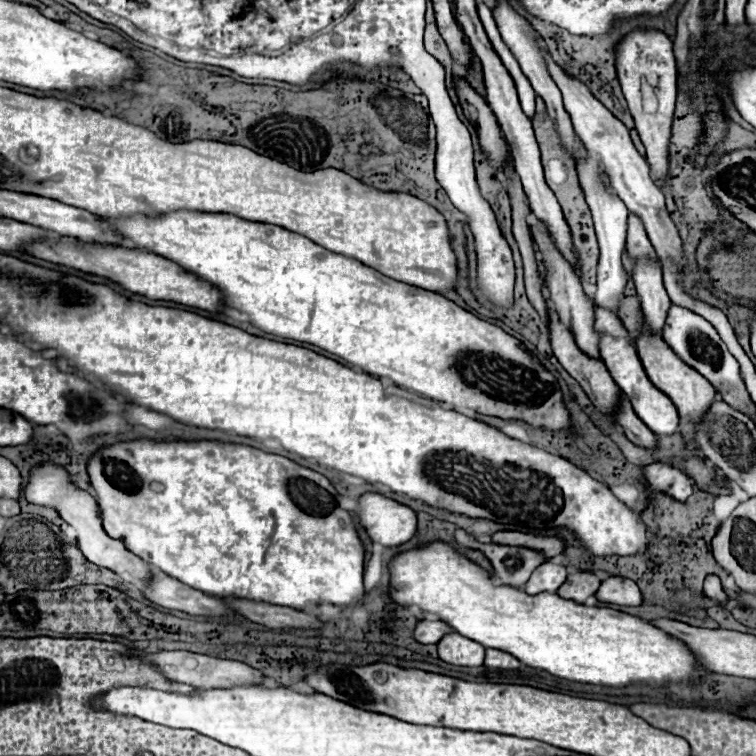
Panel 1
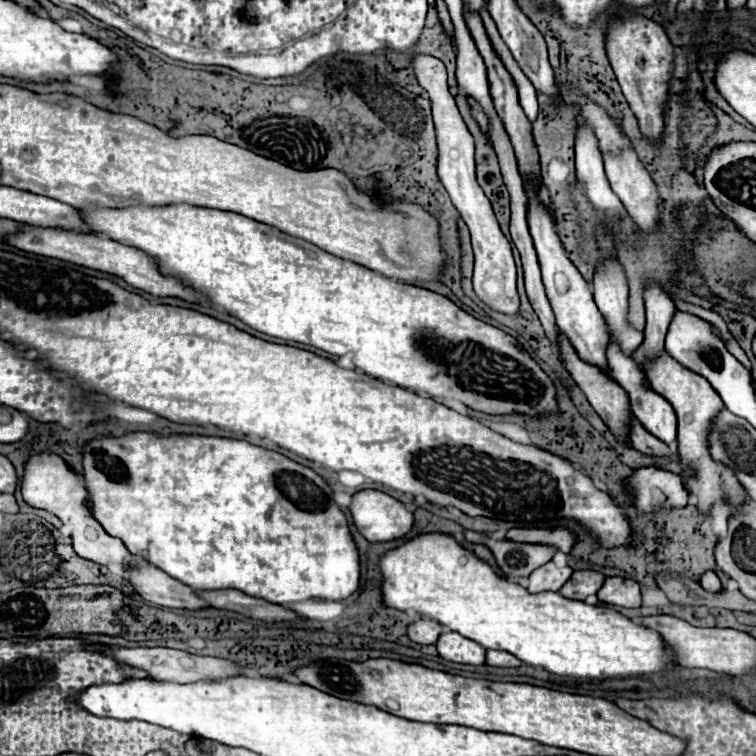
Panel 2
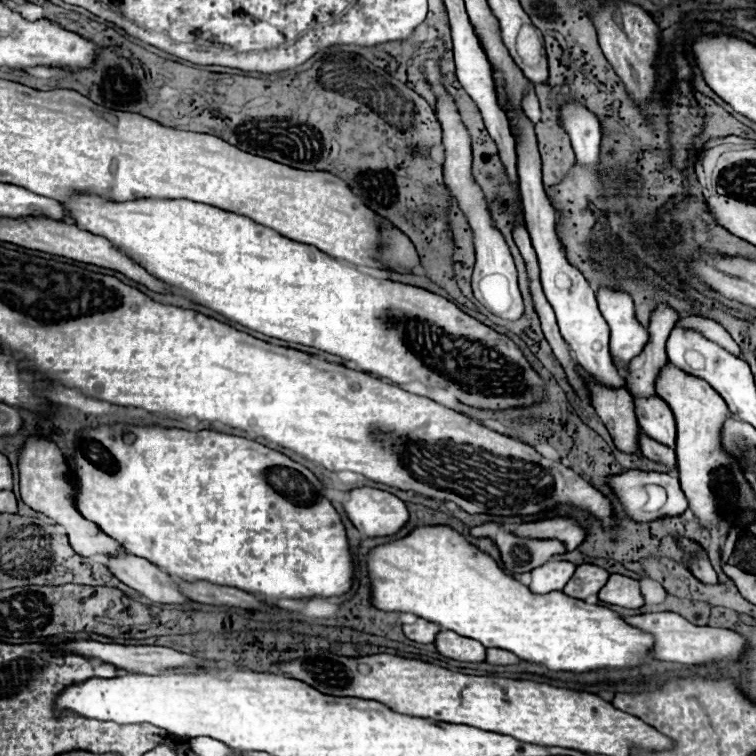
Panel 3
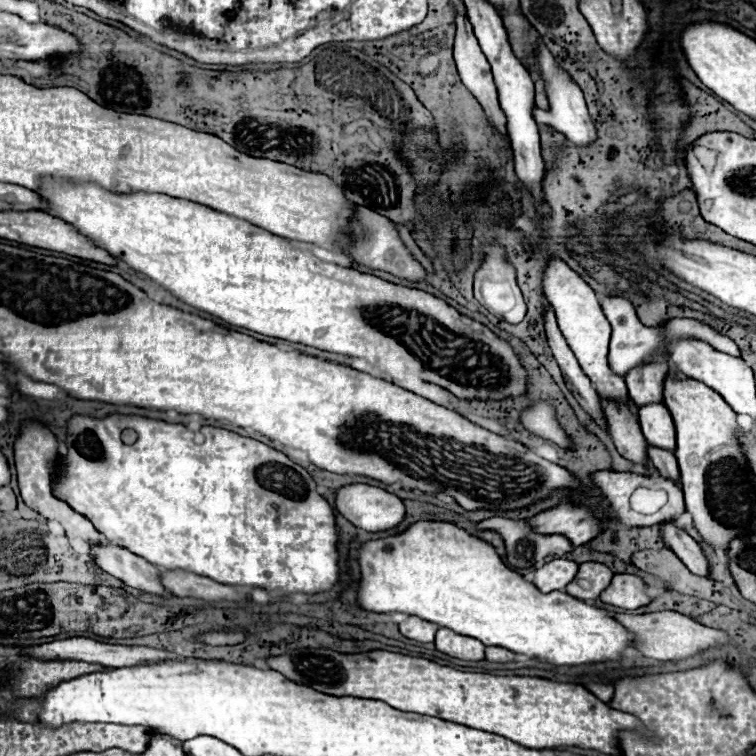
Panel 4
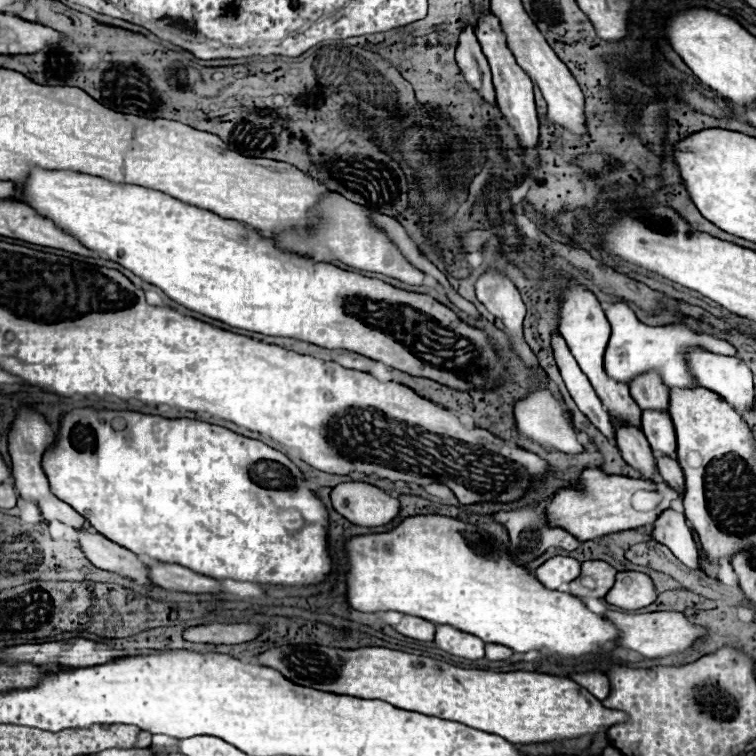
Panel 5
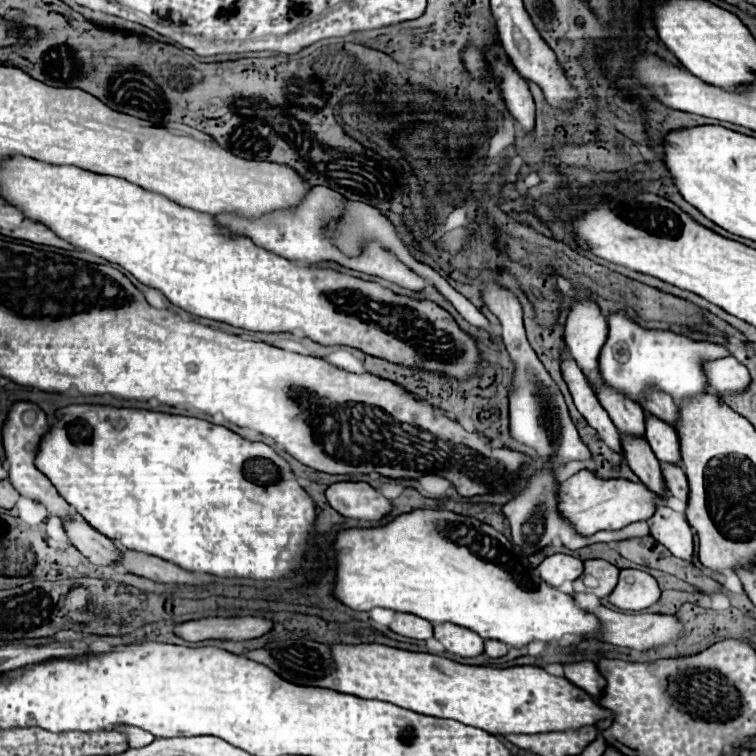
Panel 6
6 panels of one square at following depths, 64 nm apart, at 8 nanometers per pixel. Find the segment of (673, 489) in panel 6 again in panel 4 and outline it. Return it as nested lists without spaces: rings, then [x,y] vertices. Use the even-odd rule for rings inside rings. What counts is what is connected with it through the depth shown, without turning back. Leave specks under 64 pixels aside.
[[[646,444],[646,452],[648,452],[648,460],[660,470],[662,476],[680,482],[680,472],[678,472],[678,464],[676,464],[674,452],[656,448],[656,446],[652,446],[652,444]]]

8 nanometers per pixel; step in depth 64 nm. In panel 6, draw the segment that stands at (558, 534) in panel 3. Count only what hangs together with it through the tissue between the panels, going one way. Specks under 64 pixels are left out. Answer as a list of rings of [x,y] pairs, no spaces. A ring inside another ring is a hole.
[[[580,470],[558,488],[558,512],[566,518],[574,530],[582,536],[592,536],[602,530],[622,530],[634,522],[648,520],[654,512],[646,512],[644,502],[646,486],[642,482],[630,482],[626,478],[598,478],[590,470]]]

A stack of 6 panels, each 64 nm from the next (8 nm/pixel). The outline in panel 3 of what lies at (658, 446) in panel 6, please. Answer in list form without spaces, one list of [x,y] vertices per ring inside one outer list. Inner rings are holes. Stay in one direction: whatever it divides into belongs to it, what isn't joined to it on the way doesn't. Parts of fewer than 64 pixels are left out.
[[[634,396],[634,408],[636,408],[636,418],[642,432],[654,438],[656,442],[662,442],[674,448],[676,422],[670,406],[658,396],[648,396],[648,398]]]

